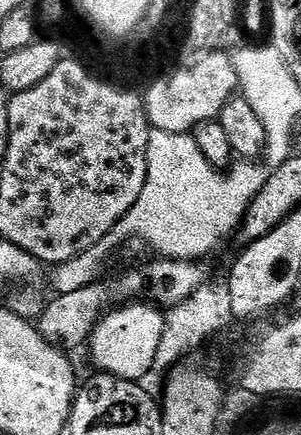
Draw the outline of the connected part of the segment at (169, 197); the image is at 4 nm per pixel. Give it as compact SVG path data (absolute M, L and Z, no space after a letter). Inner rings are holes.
M150 128L147 183L143 183L143 195L139 195L139 203L115 223L107 236L81 254L79 265L85 268L84 280L96 282L104 274L101 272L109 256L128 241L141 240L157 252L154 254L171 261L200 262L201 257L211 256L232 233L234 236L240 230L245 213L255 195L263 189L263 183L267 183L269 174L270 170L264 169L261 163L244 159L226 169L212 165L207 163L203 151L199 151L190 134Z

